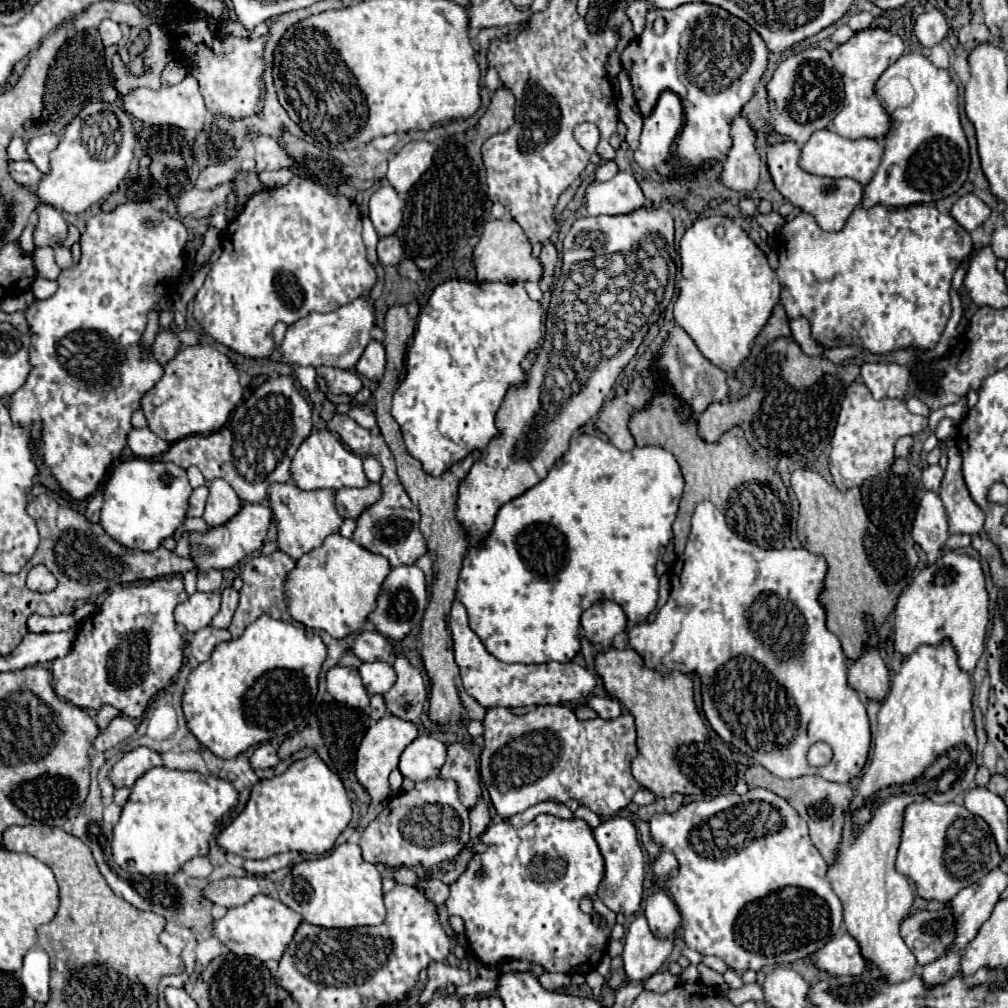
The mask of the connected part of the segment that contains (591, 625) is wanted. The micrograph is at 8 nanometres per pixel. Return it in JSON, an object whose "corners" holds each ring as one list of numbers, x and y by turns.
{"corners":[[599,600,581,616,583,636,601,648,609,648,613,638,627,626,627,616,613,600]]}

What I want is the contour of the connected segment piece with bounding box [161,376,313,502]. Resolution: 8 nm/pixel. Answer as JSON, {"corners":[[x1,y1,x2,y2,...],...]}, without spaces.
{"corners":[[275,376,275,378,269,378,267,382,263,382,247,400,243,400,233,410,231,418,227,420,227,424,223,428,219,428,217,432,211,432,207,436,203,436,203,434,185,436,167,450,167,458,165,458,165,454,161,458,169,460,173,464,179,464,181,468,189,468,195,464,207,482,213,478,227,480,233,486,235,494,243,502,265,502,269,484,291,480,291,472,289,472,291,460,293,460,297,448,301,446,301,442,309,436,311,428,313,428,311,426,311,406,303,398,303,394,295,388,295,376]]}

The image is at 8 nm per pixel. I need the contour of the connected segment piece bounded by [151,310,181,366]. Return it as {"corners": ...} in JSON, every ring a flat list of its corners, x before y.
{"corners":[[165,310,165,312,161,314,161,320,159,320,161,330,159,330,155,342,151,344,153,360,159,362,161,366,165,366,165,364,179,352,179,346,181,346,179,340,177,340,177,336,169,330,171,320,173,320,173,312,171,312,171,310]]}

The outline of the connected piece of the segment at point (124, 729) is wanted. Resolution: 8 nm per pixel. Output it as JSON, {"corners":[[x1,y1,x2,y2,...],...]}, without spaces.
{"corners":[[117,716,109,722,109,726,105,730,99,732,99,736,93,740,93,748,97,752,105,752,105,750,117,746,121,740,125,740,133,732,135,732,135,722,127,716]]}

